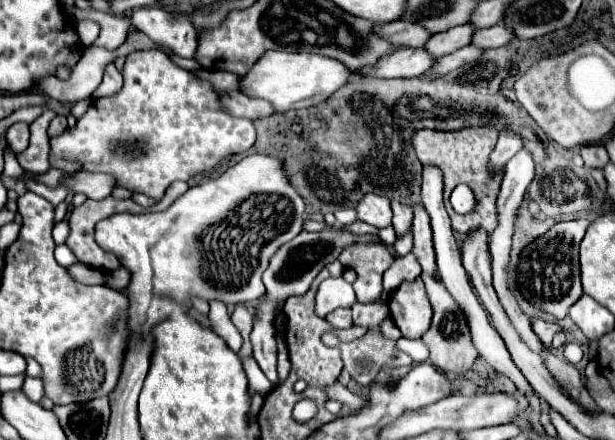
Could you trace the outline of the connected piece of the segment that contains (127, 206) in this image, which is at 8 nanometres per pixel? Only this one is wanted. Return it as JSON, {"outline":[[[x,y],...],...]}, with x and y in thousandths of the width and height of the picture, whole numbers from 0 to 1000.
{"outline":[[[174,445],[167,455],[141,455],[138,464],[119,473],[115,495],[112,495],[115,532],[109,541],[109,559],[141,605],[151,605],[167,618],[184,618],[184,614],[197,609],[197,595],[184,577],[161,564],[151,541],[154,509],[190,482],[242,482],[242,477],[229,473],[213,450],[187,455],[184,445]]]}

